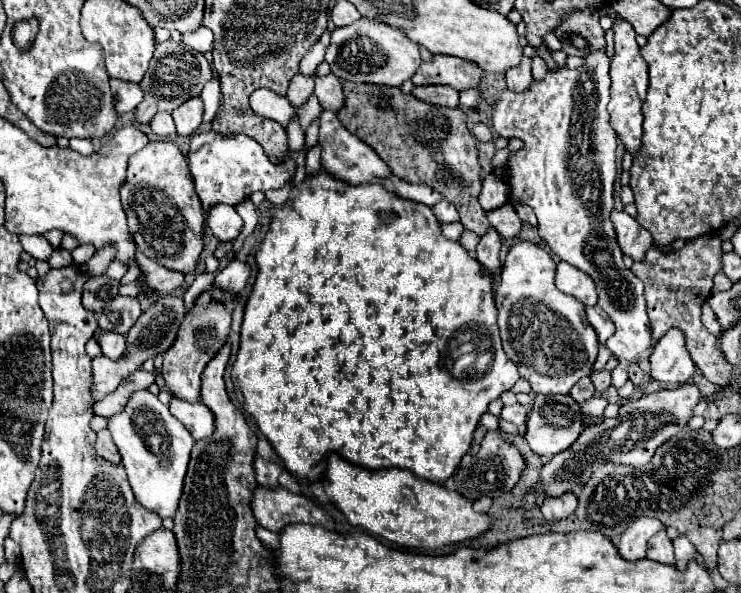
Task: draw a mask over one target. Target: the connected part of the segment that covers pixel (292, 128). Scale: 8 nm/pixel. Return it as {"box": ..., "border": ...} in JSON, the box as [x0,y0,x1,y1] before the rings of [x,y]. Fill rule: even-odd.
{"box":[286,120,304,150],"border":[[[292,120],[286,132],[288,132],[288,146],[292,150],[302,150],[304,148],[304,132],[302,132],[298,120]]]}

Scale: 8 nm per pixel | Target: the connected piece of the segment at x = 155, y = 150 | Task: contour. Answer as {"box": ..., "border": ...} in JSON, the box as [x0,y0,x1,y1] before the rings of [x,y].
{"box":[120,142,204,274],"border":[[[148,142],[140,152],[132,154],[128,160],[128,176],[120,188],[124,212],[128,216],[128,228],[138,244],[140,252],[144,252],[150,260],[162,264],[164,268],[178,270],[182,274],[190,274],[196,270],[198,258],[204,250],[204,212],[198,194],[194,192],[194,182],[188,170],[188,164],[174,142]]]}

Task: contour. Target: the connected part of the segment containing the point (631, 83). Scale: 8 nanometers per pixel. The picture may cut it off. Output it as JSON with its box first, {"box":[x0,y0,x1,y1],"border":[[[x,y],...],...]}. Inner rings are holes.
{"box":[608,20,648,152],"border":[[[620,20],[614,24],[614,56],[610,62],[610,78],[612,78],[612,88],[610,88],[610,102],[608,102],[608,112],[610,112],[610,122],[620,140],[624,142],[628,152],[636,152],[640,148],[640,138],[642,138],[642,102],[646,96],[648,88],[648,64],[640,56],[640,46],[636,42],[636,32],[630,22]]]}

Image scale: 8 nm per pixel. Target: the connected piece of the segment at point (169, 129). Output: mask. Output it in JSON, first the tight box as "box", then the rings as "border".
{"box":[150,112,176,138],"border":[[[158,112],[158,116],[154,116],[154,120],[150,122],[150,128],[158,138],[168,138],[168,136],[176,134],[174,120],[172,120],[170,112]]]}

